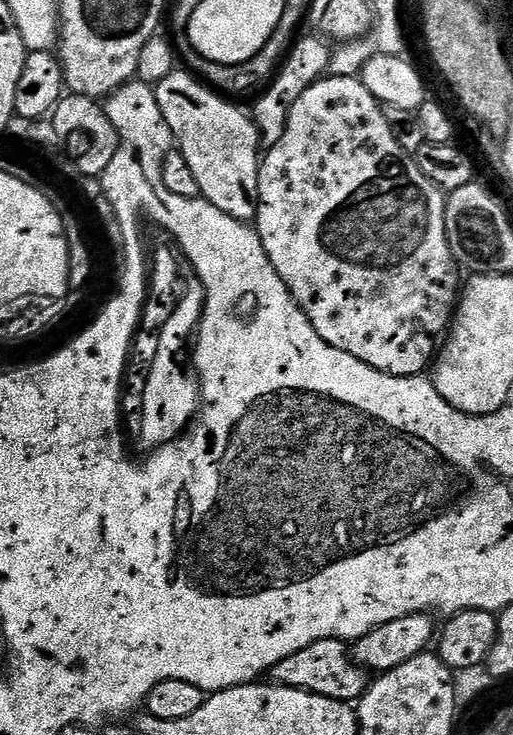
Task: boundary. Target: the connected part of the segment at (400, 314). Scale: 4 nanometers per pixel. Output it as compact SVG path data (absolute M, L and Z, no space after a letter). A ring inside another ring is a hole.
M329 75L311 84L294 102L281 140L263 153L260 162L258 198L260 201L256 204L254 231L262 242L264 255L270 258L274 270L278 270L278 278L286 282L296 304L325 342L358 358L358 362L366 362L366 366L382 374L421 375L425 371L424 367L427 364L429 367L433 363L438 352L438 341L449 331L454 319L458 307L458 293L462 288L462 279L460 280L462 272L446 238L445 193L435 188L430 178L426 178L426 174L418 170L415 159L410 153L402 150L402 146L398 146L398 138L394 138L394 130L390 130L390 122L386 122L380 101L374 98L374 94L370 94L370 90L366 90L366 86L359 78Z

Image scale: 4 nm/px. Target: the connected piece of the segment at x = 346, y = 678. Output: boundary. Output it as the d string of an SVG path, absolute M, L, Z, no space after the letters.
M319 640L306 646L306 650L298 650L298 654L290 654L290 658L282 658L282 662L272 668L270 680L273 684L281 684L294 690L313 692L345 702L356 702L368 689L370 676L352 659L349 645L345 641Z

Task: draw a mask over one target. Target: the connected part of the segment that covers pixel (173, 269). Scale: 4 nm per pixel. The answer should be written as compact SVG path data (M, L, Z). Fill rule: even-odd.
M137 209L134 216L136 224L136 245L139 245L140 277L146 284L150 280L150 258L152 256L151 244L156 247L156 261L153 262L152 268L156 271L156 276L164 280L156 288L156 297L145 298L141 302L140 308L136 308L136 324L132 324L132 332L128 332L128 344L124 344L124 360L120 360L120 380L116 380L116 436L124 436L123 442L120 443L120 456L132 464L132 468L148 468L156 456L160 456L160 443L157 440L150 440L146 436L146 428L157 428L154 422L146 426L148 420L142 420L140 414L144 413L144 406L138 404L138 382L146 382L152 356L156 350L156 344L160 340L160 334L168 320L178 312L182 300L186 298L188 284L190 280L196 280L202 290L208 289L208 284L203 284L204 276L200 276L200 268L196 268L194 255L188 253L184 248L184 240L160 220L160 216L152 216L152 212L145 212L143 209ZM136 356L140 356L139 362Z

